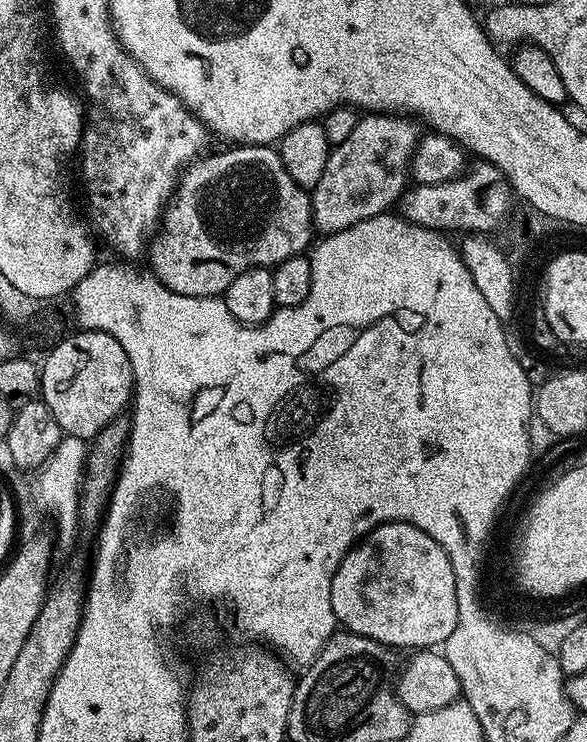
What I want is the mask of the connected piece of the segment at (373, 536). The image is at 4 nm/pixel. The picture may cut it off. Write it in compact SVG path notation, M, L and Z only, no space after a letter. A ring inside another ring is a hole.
M406 522L380 524L351 548L332 579L330 602L337 621L347 631L387 644L393 650L435 649L443 646L458 626L458 598L450 558L430 534Z

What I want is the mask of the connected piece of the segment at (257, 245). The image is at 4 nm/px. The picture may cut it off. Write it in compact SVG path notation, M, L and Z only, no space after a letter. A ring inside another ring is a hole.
M263 144L229 148L232 148L229 152L213 151L193 160L180 173L176 191L164 210L162 227L147 249L146 261L152 267L149 268L151 275L178 294L223 297L238 274L251 268L271 270L286 262L286 258L307 253L313 243L311 195L290 178L286 166L282 166L279 151Z

